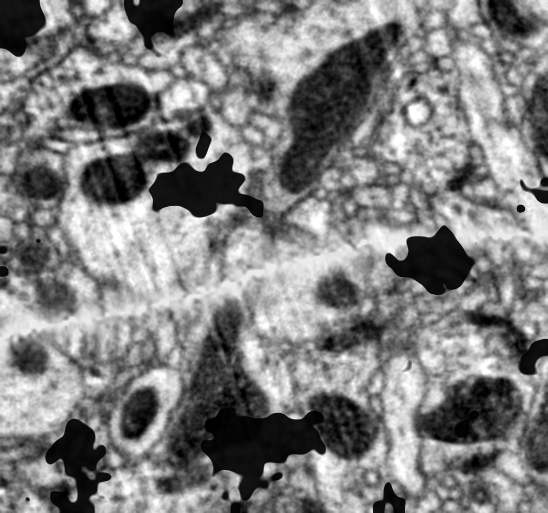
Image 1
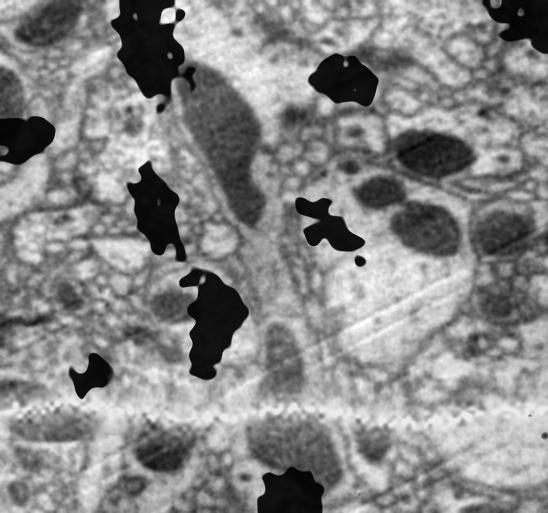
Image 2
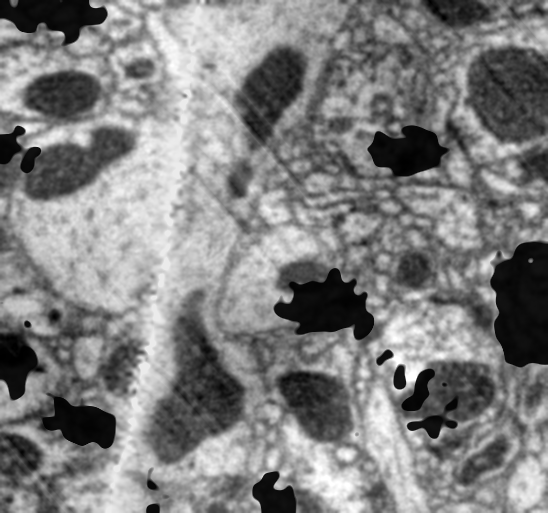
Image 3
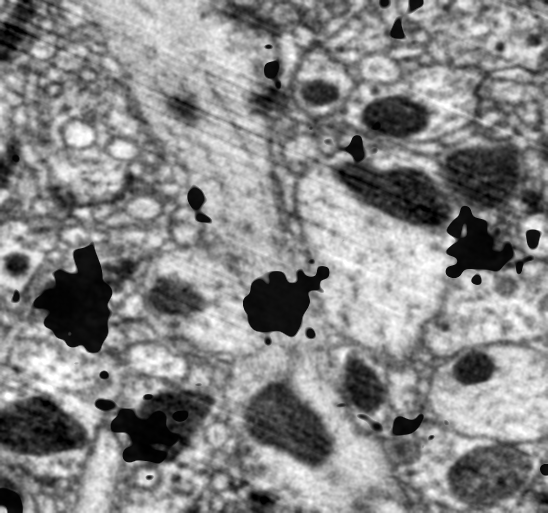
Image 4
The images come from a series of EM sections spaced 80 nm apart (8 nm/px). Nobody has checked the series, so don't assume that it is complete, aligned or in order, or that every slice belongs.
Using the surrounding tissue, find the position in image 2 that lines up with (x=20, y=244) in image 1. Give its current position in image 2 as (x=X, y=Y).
(x=514, y=299)

